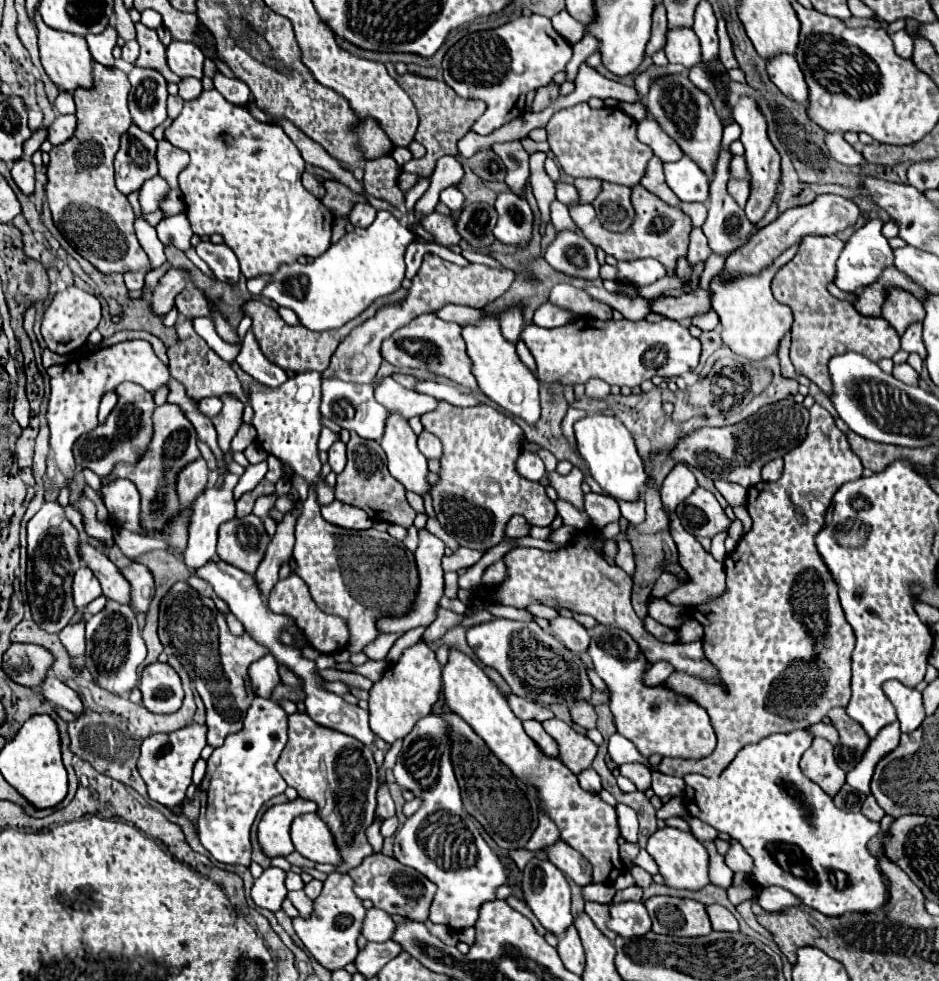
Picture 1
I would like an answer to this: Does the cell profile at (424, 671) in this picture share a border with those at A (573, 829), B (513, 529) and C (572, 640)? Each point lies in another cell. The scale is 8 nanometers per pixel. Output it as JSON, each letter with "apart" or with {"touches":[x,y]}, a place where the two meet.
{"A":{"touches":[441,680]},"B":"apart","C":"apart"}

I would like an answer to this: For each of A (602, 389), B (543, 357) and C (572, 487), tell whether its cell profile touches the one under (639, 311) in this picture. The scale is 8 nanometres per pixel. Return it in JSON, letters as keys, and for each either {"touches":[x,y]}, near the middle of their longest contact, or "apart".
{"A":"apart","B":{"touches":[633,320]},"C":"apart"}

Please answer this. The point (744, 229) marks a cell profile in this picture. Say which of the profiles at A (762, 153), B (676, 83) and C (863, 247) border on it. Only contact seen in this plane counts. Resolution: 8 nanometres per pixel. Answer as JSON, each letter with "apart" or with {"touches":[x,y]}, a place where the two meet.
{"A":{"touches":[747,217]},"B":{"touches":[719,149]},"C":"apart"}

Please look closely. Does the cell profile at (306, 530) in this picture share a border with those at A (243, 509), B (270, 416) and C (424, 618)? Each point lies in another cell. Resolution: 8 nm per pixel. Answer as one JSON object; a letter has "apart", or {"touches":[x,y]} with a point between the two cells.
{"A":"apart","B":{"touches":[315,497]},"C":{"touches":[411,604]}}

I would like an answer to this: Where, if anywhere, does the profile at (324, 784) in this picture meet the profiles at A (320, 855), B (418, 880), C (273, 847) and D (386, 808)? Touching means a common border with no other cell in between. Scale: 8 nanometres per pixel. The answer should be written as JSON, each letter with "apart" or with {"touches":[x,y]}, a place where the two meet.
{"A":{"touches":[332,836]},"B":{"touches":[359,864]},"C":{"touches":[310,800]},"D":{"touches":[376,800]}}

